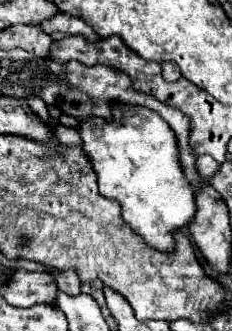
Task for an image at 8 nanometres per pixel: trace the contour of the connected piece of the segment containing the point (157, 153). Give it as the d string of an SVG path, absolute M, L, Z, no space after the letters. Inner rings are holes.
M114 103L112 119L102 119L102 129L92 129L88 119L82 119L76 129L82 139L82 149L98 175L100 193L120 203L124 223L138 233L146 245L172 251L172 231L192 221L196 205L194 189L186 181L178 161L176 135L170 125L156 111L146 107L132 109Z

